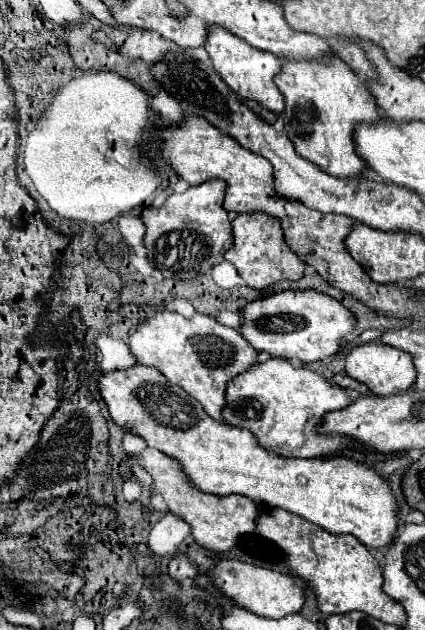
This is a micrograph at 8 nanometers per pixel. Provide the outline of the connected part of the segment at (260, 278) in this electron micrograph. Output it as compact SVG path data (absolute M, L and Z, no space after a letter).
M253 212L253 214L239 214L233 220L233 234L235 242L233 248L227 252L225 260L231 262L239 276L245 280L247 286L263 290L279 280L299 280L305 274L305 260L301 260L285 242L285 234L281 228L281 222L275 216L269 216L265 212Z

